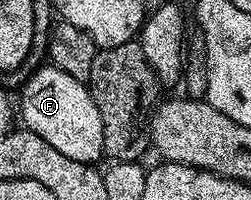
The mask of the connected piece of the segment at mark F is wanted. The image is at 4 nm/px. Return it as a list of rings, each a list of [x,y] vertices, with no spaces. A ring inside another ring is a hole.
[[[44,64],[30,71],[27,83],[17,98],[17,110],[23,113],[22,125],[33,131],[45,144],[53,144],[61,156],[69,156],[69,160],[98,163],[103,153],[103,125],[101,114],[97,112],[97,104],[93,104],[90,89],[78,82],[73,76],[61,72],[61,68]]]

